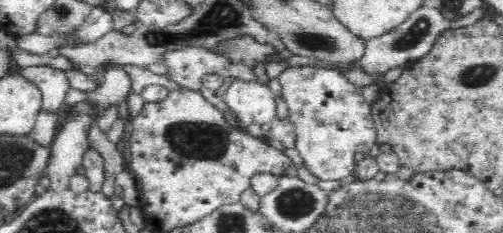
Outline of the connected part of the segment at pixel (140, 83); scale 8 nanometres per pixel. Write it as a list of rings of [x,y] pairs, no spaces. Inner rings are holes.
[[[105,60],[98,69],[121,69],[126,71],[128,75],[131,75],[133,79],[133,85],[131,85],[132,92],[141,94],[142,91],[151,84],[157,84],[167,88],[170,92],[177,91],[181,87],[176,81],[168,79],[164,75],[155,74],[143,66],[138,66],[129,62],[115,62],[115,60]]]

